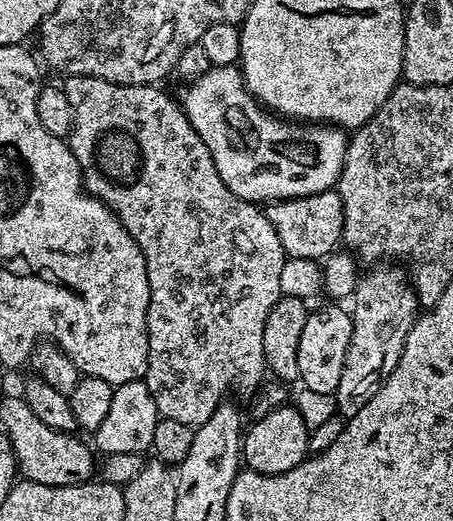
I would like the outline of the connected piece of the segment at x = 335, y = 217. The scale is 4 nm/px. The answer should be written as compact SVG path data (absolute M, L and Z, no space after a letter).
M335 190L277 200L267 205L266 211L270 226L274 226L274 234L278 234L278 242L282 242L285 257L294 260L323 261L337 251L344 235L342 198Z

